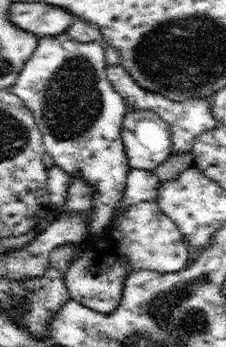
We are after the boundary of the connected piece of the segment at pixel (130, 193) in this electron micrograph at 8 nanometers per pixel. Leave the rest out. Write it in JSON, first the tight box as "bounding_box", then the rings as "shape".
{"bounding_box":[64,169,189,314],"shape":[[[131,169],[127,176],[127,185],[124,189],[124,208],[123,213],[114,221],[113,226],[109,226],[100,238],[92,237],[87,234],[79,245],[79,251],[73,258],[64,274],[65,285],[70,293],[71,299],[94,309],[102,314],[111,312],[120,304],[123,293],[123,281],[126,274],[138,269],[148,269],[158,273],[179,272],[189,266],[188,246],[184,240],[178,225],[161,211],[158,206],[158,187],[161,180],[152,171],[142,171]]]}

